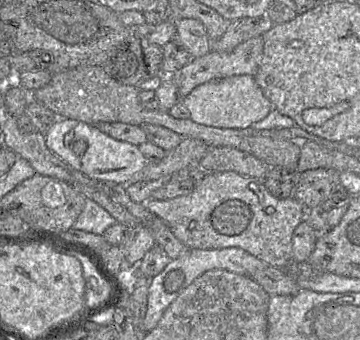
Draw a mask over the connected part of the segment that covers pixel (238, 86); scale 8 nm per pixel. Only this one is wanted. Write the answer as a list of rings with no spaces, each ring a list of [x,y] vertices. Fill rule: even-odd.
[[[236,75],[201,84],[183,97],[182,103],[189,110],[190,119],[195,123],[220,128],[251,127],[263,120],[272,110],[272,103],[250,75]]]

